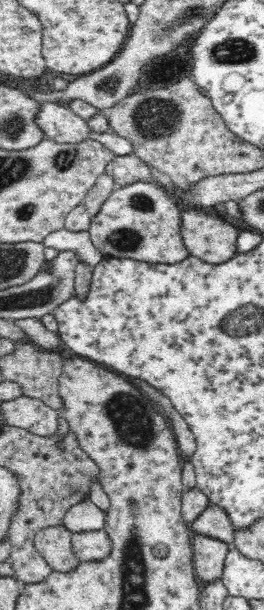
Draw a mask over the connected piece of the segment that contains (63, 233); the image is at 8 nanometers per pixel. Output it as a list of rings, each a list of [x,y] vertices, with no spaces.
[[[63,228],[49,233],[42,243],[57,251],[74,251],[80,261],[85,260],[91,267],[103,259],[103,254],[91,242],[88,231],[72,232]]]

